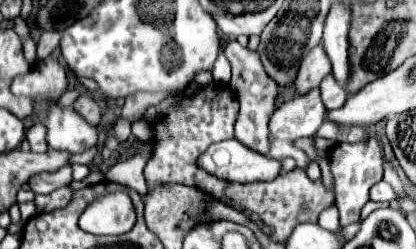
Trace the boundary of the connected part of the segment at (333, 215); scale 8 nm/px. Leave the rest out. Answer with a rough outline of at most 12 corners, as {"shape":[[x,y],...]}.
{"shape":[[335,204],[320,214],[318,224],[331,232],[340,228]]}

